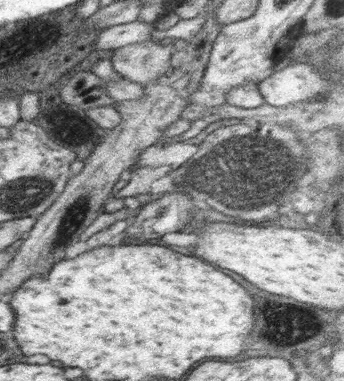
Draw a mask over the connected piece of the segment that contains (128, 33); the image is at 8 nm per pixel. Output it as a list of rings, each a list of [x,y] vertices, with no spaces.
[[[137,18],[131,23],[112,25],[102,30],[93,42],[96,50],[112,50],[145,42],[150,38],[149,32],[155,27],[154,22],[143,22]]]

